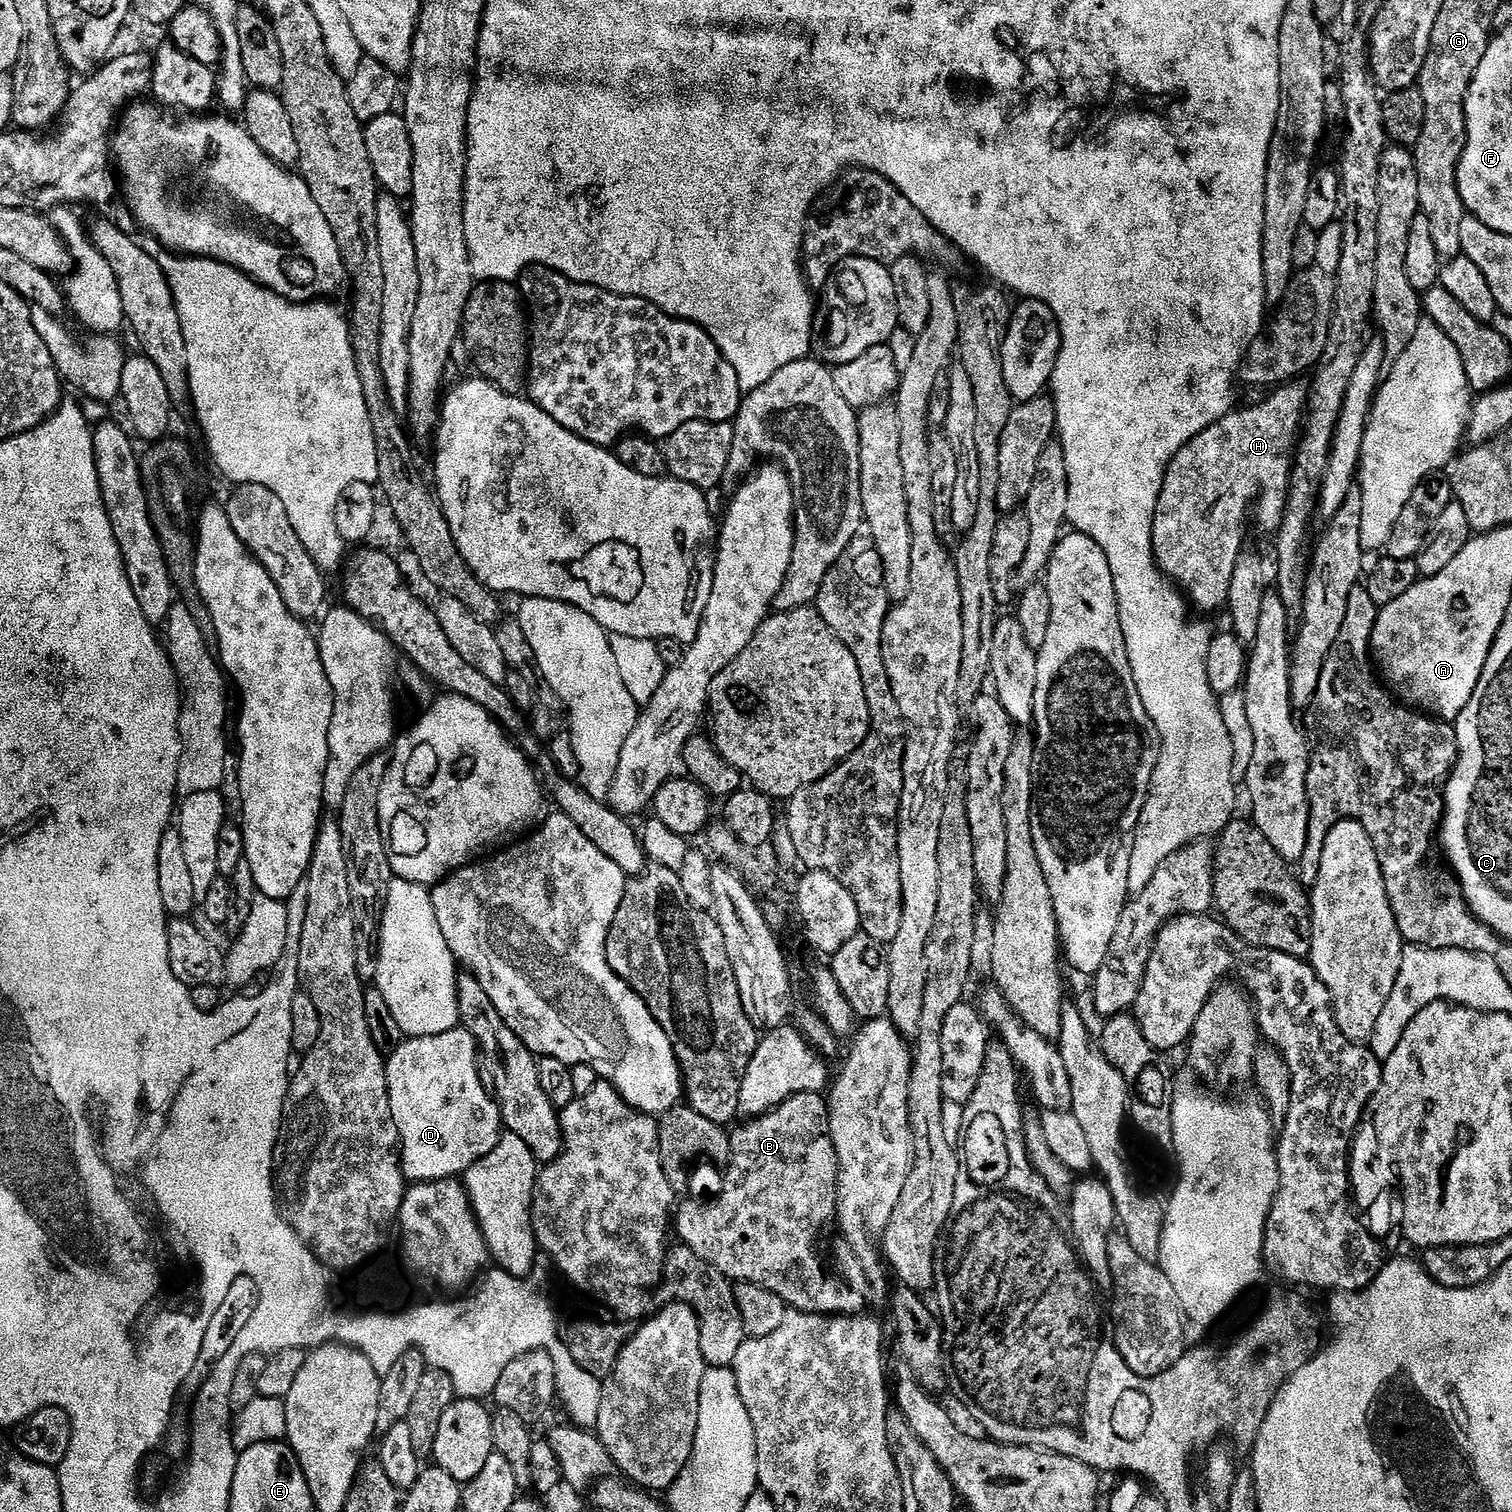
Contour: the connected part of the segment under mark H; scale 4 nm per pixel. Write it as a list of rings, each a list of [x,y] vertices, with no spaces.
[[[1289,382],[1269,392],[1272,393],[1261,404],[1252,404],[1249,408],[1237,407],[1214,422],[1214,426],[1202,430],[1202,434],[1178,450],[1164,475],[1152,527],[1152,555],[1156,558],[1156,567],[1186,593],[1193,609],[1216,612],[1227,605],[1230,578],[1234,578],[1234,566],[1238,566],[1240,553],[1246,548],[1244,531],[1248,528],[1248,511],[1259,496],[1257,522],[1272,534],[1283,520],[1296,446],[1308,411],[1309,389],[1305,385],[1303,388],[1300,382]]]

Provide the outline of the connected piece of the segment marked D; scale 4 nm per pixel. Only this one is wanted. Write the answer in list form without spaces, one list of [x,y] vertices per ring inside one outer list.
[[[457,1026],[446,1030],[442,1034],[433,1036],[413,1036],[401,1040],[394,1051],[387,1053],[384,1069],[386,1070],[386,1082],[388,1083],[388,1097],[390,1098],[390,1114],[394,1118],[394,1126],[398,1126],[400,1135],[400,1164],[404,1168],[404,1179],[408,1182],[423,1182],[425,1180],[444,1180],[456,1178],[468,1171],[474,1162],[478,1162],[500,1141],[502,1135],[502,1121],[500,1119],[500,1106],[496,1103],[493,1093],[480,1081],[480,1068],[476,1065],[478,1060],[478,1045],[476,1039],[469,1034],[463,1026]]]

